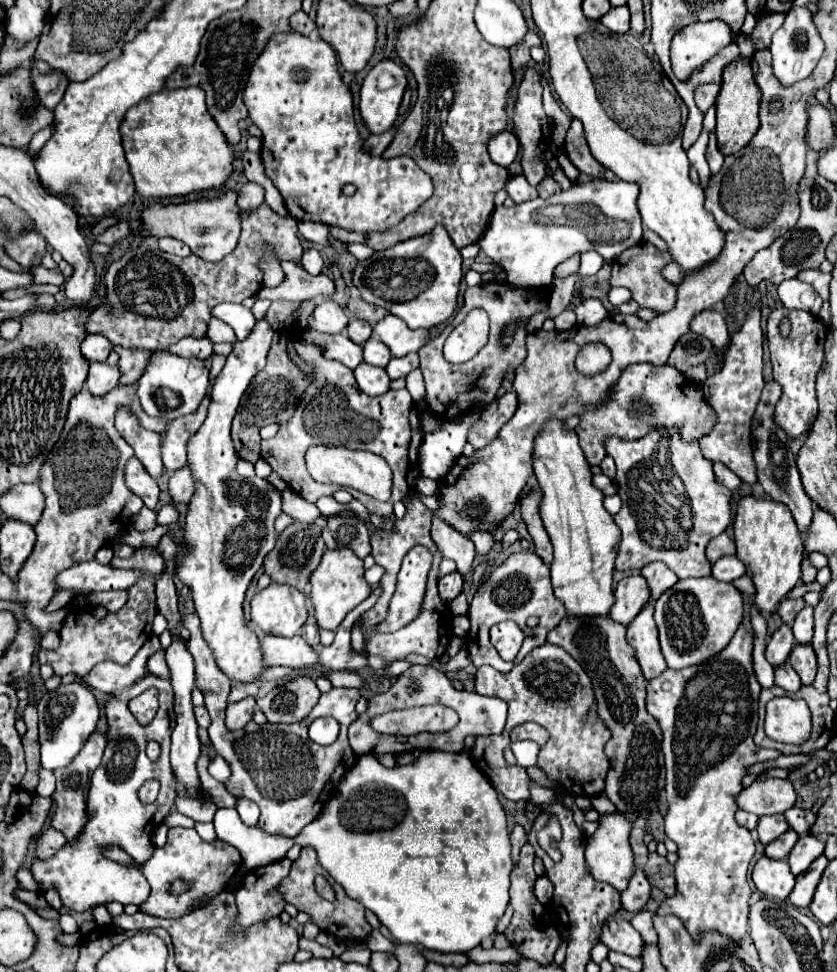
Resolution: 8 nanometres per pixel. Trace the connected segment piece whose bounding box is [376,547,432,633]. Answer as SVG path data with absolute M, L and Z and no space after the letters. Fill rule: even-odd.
M410 549L404 557L402 569L398 573L396 593L390 603L390 613L381 623L376 625L376 631L391 633L404 627L404 623L412 621L420 611L420 603L426 589L426 575L432 565L432 555L428 549Z

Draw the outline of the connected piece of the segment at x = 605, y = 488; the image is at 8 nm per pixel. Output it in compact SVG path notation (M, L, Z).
M594 475L594 485L596 485L602 493L606 493L606 495L614 495L614 493L618 491L616 481L610 479L610 477L606 477L606 475Z

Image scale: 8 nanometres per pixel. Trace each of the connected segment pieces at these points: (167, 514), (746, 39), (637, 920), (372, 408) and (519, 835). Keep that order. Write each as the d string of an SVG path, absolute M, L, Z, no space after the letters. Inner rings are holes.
M164 505L160 511L158 511L158 525L172 525L178 521L178 509L174 505Z
M743 34L740 35L737 44L740 50L740 55L742 57L749 59L752 58L755 53L755 49L750 36Z
M642 909L640 913L636 913L630 921L642 935L644 935L644 941L646 943L656 943L658 937L656 937L656 931L654 931L654 925L652 925L652 911L648 909Z
M288 331L288 337L300 359L312 365L312 383L302 393L292 419L280 423L280 429L274 435L274 439L262 441L262 459L270 463L270 467L290 485L294 493L298 493L302 499L310 503L316 503L322 495L332 495L336 491L336 485L322 485L310 477L304 465L304 453L310 445L316 445L320 443L320 439L326 439L326 443L330 445L380 453L392 469L392 479L394 479L392 499L380 503L356 489L346 489L346 491L350 491L354 499L358 499L370 513L390 515L392 503L406 495L402 487L412 487L412 479L416 481L416 477L420 477L416 469L416 457L424 431L410 393L406 389L400 389L400 391L388 391L380 397L368 397L366 393L360 393L360 389L356 389L354 373L346 365L342 365L340 361L324 359L318 345L302 341L298 333L294 335L294 331ZM416 431L420 435L416 435Z
M516 825L516 827L512 829L510 839L512 839L512 859L514 859L514 863L518 863L520 849L522 849L522 845L526 843L526 831L524 831L524 827L522 827L522 825Z

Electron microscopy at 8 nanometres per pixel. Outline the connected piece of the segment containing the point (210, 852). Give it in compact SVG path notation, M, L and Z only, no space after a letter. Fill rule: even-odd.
M174 827L168 831L168 843L164 847L156 849L154 855L150 857L150 861L146 861L146 865L144 865L144 875L152 887L152 893L140 909L144 909L148 915L166 917L166 919L184 917L194 911L196 901L200 901L200 899L210 901L218 893L222 893L228 887L228 883L232 881L232 877L236 875L236 871L240 869L240 865L242 865L242 857L238 853L238 849L232 849L232 845L228 845L220 839L208 843L196 833L196 829ZM176 879L190 883L188 891L184 891L180 895L172 895L170 885Z

